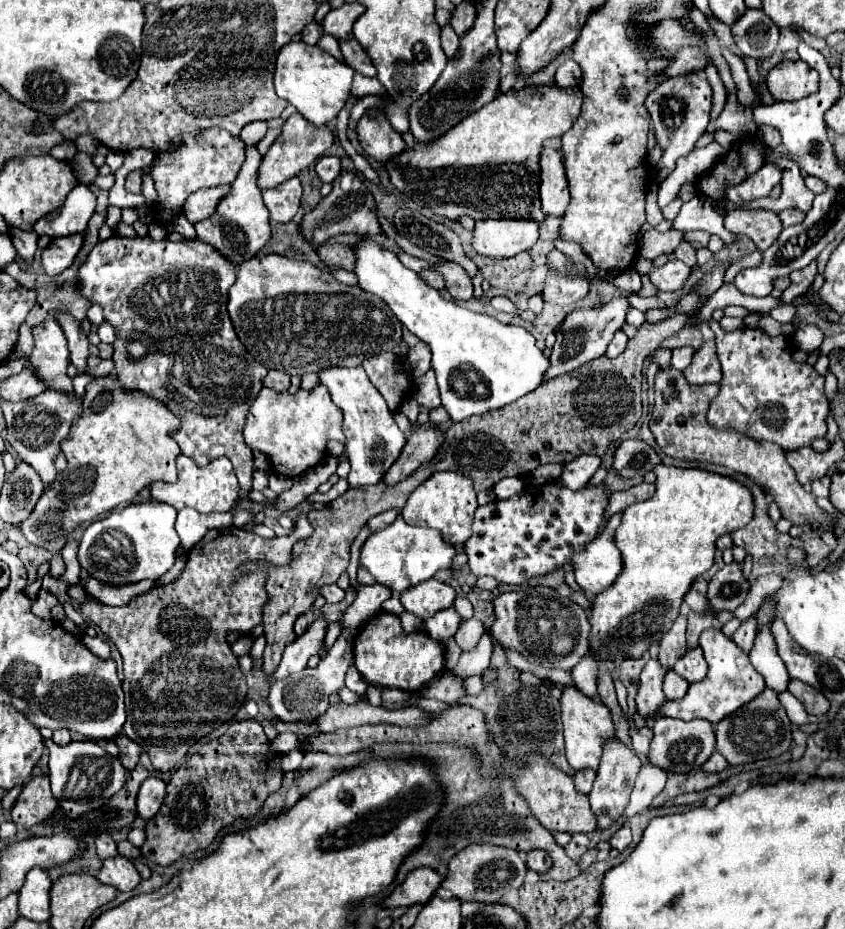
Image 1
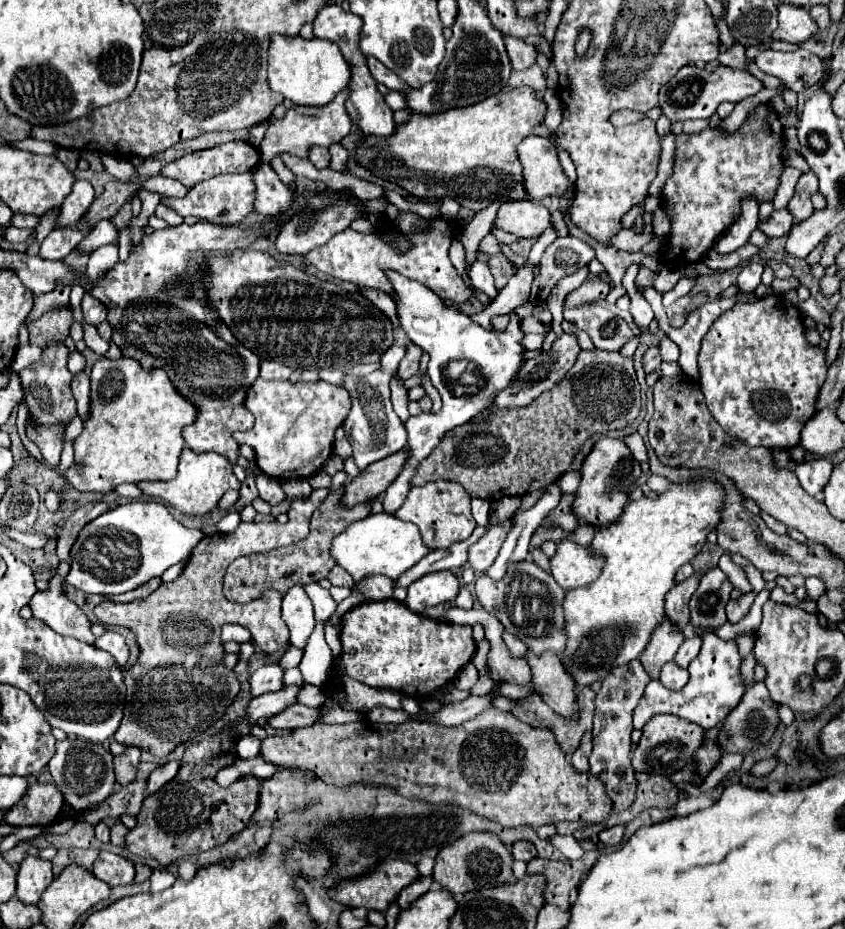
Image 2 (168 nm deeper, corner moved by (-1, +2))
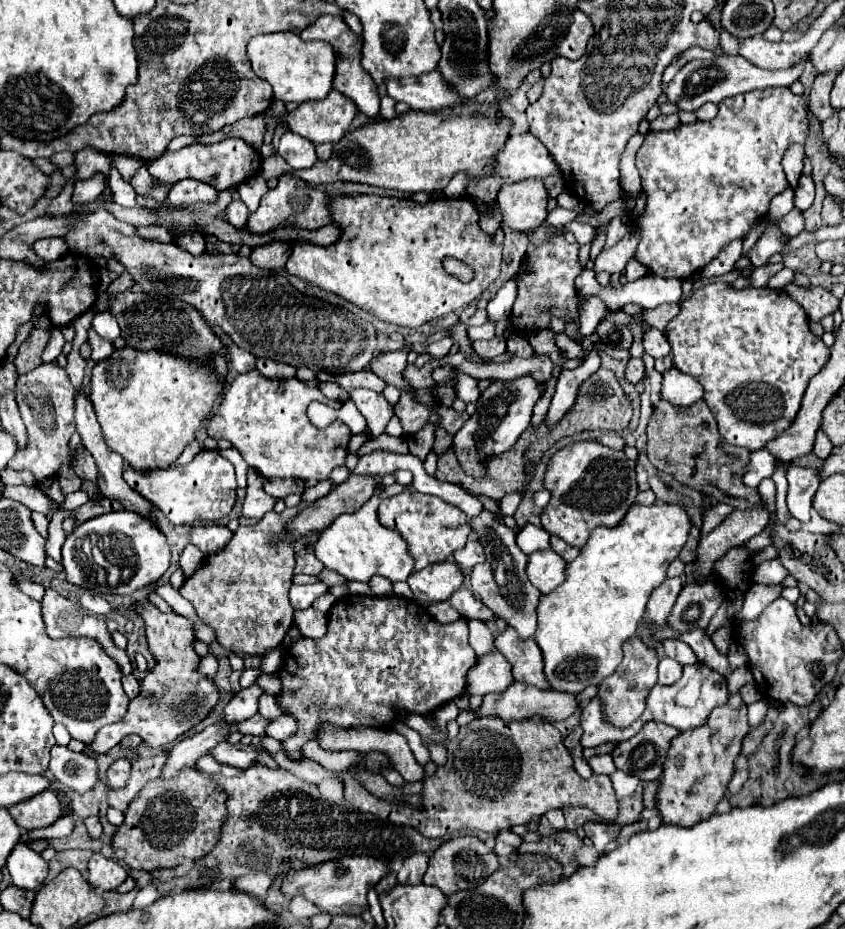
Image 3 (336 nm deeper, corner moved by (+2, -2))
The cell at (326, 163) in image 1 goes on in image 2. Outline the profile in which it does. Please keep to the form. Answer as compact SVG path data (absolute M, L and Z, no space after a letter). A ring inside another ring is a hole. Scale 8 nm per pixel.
M309 148L309 160L315 164L315 168L327 168L329 166L329 150L327 148Z

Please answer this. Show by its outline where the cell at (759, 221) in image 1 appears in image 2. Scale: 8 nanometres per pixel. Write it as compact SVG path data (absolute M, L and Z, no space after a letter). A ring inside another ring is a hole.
M775 210L769 220L759 224L759 230L763 230L769 238L779 238L779 236L787 234L791 226L793 226L791 212L789 210Z

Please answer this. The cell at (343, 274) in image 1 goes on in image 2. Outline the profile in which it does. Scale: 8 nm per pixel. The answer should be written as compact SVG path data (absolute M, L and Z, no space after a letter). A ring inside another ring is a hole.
M360 289L360 291L365 298L383 312L393 325L398 326L400 324L396 311L396 304L390 296L375 289Z

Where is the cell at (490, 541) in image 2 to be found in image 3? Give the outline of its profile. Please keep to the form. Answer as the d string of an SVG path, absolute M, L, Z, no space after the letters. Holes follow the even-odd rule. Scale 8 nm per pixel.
M470 534L466 546L464 546L462 550L454 552L454 558L456 558L456 564L458 564L462 570L474 568L476 564L482 564L482 562L484 562L484 546L478 544L476 534Z

